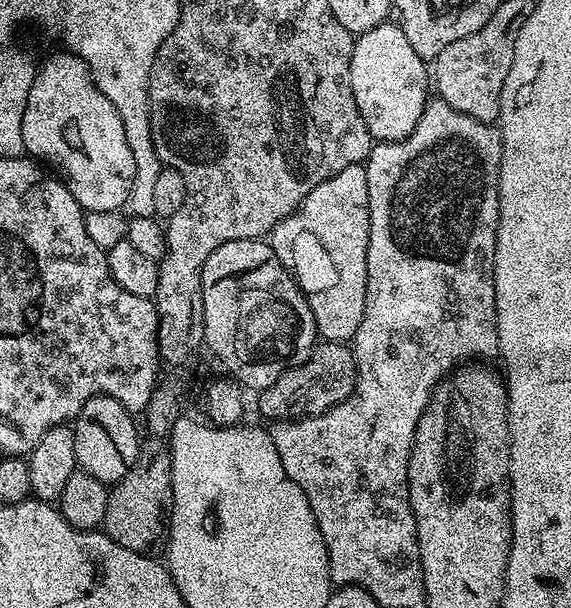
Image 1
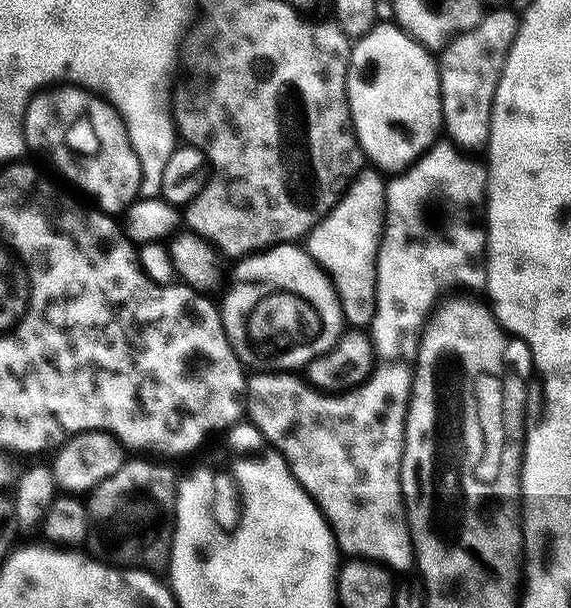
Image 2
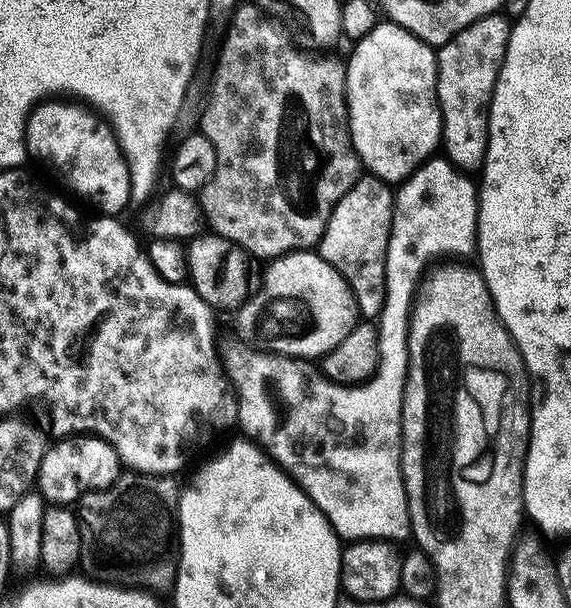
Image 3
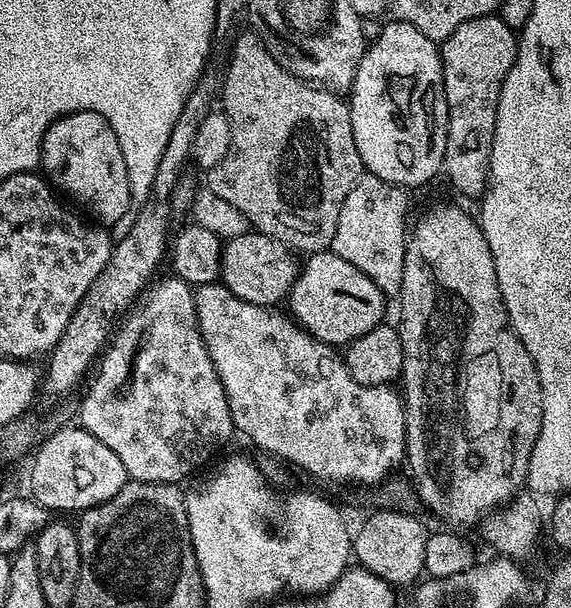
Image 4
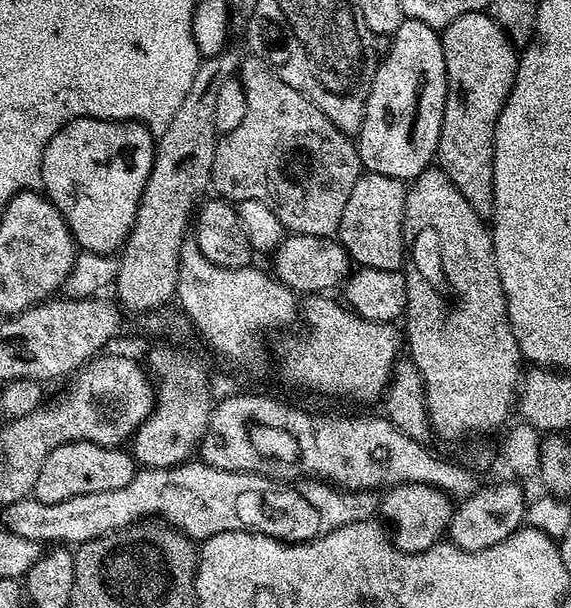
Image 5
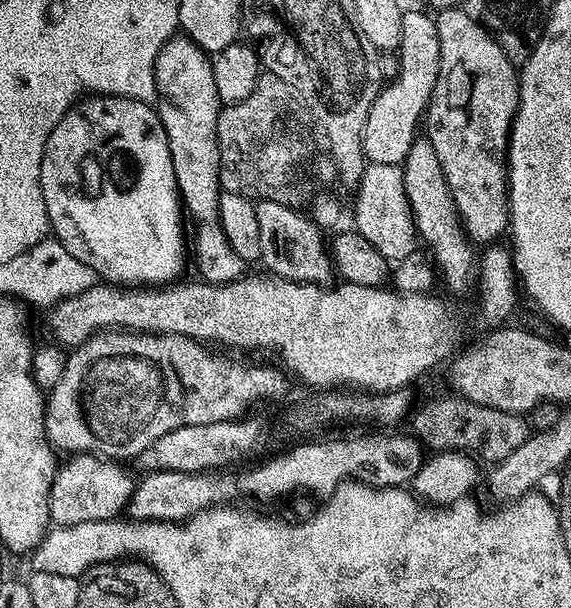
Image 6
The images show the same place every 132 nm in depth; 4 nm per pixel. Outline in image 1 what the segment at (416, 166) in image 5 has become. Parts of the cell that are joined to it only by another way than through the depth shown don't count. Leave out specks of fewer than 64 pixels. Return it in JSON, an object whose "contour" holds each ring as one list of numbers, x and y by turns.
{"contour":[[383,22,355,37,352,46,352,61,350,62,350,82,352,93,356,99,358,110,366,122,366,130,370,130,373,141,401,140,406,138,418,126,424,113,424,106,430,99,430,72,426,69,426,61,414,54,414,46,406,42,406,34,395,23]]}

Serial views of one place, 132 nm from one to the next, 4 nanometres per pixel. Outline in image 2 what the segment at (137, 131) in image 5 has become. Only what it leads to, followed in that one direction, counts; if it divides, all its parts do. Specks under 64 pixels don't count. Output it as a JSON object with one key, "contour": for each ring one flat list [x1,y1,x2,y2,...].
{"contour":[[52,86,47,90,41,90,32,97,32,101,28,104,28,109,24,115,24,143,29,149,32,148,36,152,48,152,48,156,52,159,52,164,69,180,72,184,77,184,82,191,88,196,93,196,95,207,101,212,109,214,123,213,133,203,135,203,140,196,140,167,138,166,138,154,134,154,134,146,128,137,126,126,122,122,120,115,116,113,115,108,104,99,103,96,98,96,94,92,89,92,88,89,79,86]]}

